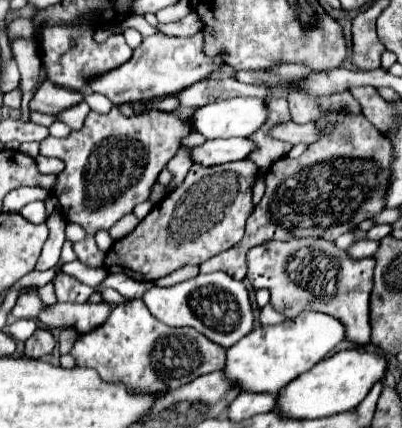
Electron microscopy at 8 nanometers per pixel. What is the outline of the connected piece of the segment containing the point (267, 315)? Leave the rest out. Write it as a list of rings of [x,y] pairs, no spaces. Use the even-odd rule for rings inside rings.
[[[266,305],[262,311],[260,311],[260,323],[262,325],[272,325],[272,323],[280,323],[280,321],[284,321],[286,317],[284,315],[280,315],[278,311],[274,311],[272,309],[272,305]]]

